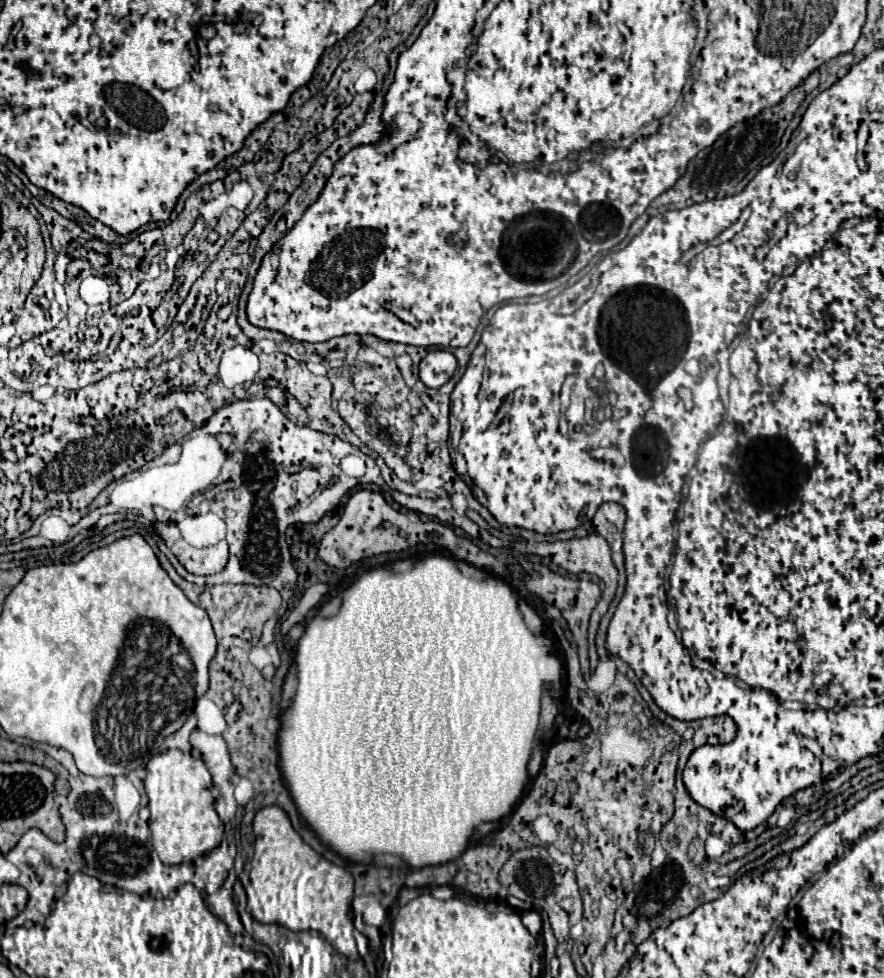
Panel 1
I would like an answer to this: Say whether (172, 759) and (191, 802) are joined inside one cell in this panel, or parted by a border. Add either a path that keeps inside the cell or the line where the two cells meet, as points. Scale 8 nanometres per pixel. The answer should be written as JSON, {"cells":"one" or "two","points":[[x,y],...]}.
{"cells":"one","points":[[187,786]]}

